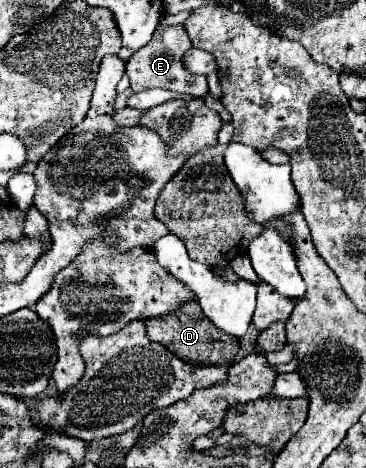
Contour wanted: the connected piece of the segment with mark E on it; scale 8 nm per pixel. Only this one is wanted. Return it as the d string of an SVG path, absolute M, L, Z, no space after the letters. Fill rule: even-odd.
M183 24L157 26L151 42L143 50L137 50L131 56L131 60L127 62L127 74L131 78L133 92L141 92L141 90L147 90L147 88L165 88L165 90L193 94L197 98L203 98L209 92L207 78L183 70L181 58L189 48L191 48L191 40L189 40L189 34L187 34Z

